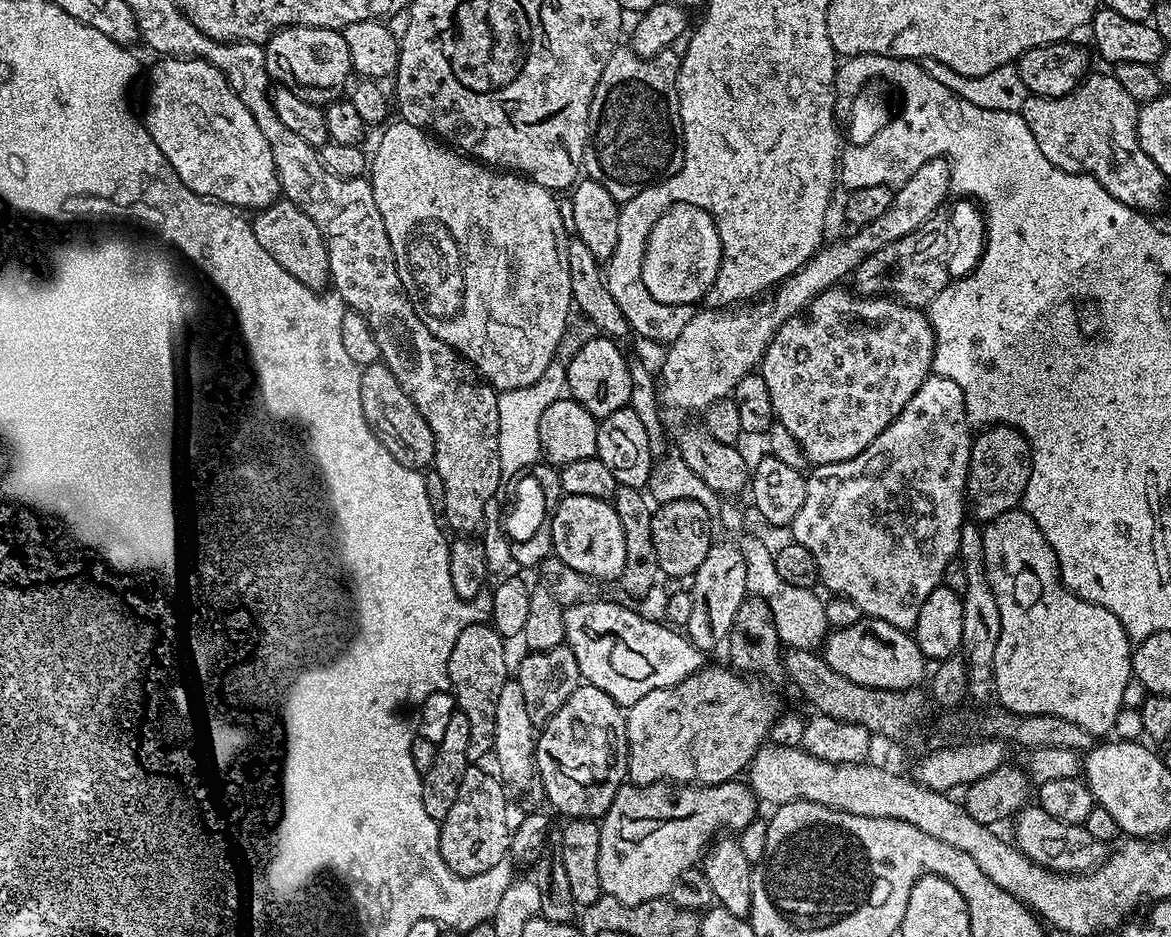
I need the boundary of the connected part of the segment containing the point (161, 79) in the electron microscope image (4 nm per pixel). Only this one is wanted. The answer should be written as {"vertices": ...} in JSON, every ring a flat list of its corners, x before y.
{"vertices":[[164,58,159,62,161,64,152,72,148,113,143,113,142,123,180,181,200,196,237,210,259,210,281,199,280,179,274,166,274,154,270,154,270,142,266,142,262,130,258,130,254,114,242,106,242,98,238,98,228,79,213,64,199,58]]}

